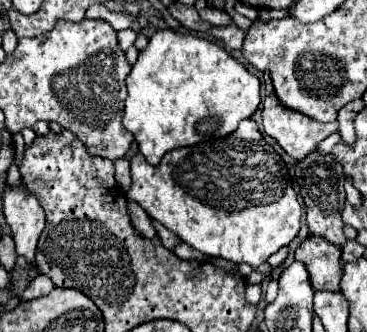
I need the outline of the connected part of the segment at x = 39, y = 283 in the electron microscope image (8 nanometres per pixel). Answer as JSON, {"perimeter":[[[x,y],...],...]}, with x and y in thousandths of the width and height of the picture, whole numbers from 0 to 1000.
{"perimeter":[[[106,825],[52,898],[57,898],[57,910],[68,910],[68,904],[95,904],[95,898],[112,898],[112,892],[134,886],[139,873],[144,873],[144,849],[139,849],[128,831]]]}

